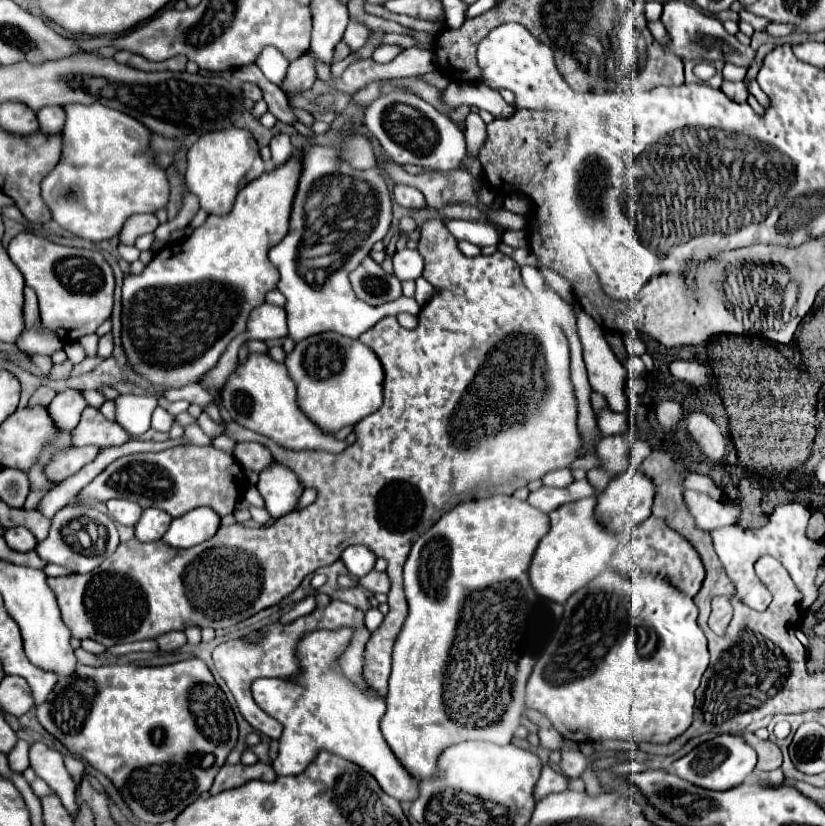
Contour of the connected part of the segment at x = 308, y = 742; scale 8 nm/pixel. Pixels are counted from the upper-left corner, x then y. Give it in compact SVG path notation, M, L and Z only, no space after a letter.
M350 629L338 631L314 631L298 643L298 661L302 663L302 675L296 679L258 679L252 685L254 701L270 717L284 725L280 737L280 751L272 767L278 775L302 773L314 757L326 749L338 757L344 757L364 771L368 771L384 793L398 801L418 799L418 779L398 761L390 751L380 731L380 719L386 711L384 699L366 695L354 687L342 671L338 671L338 655L350 641Z

